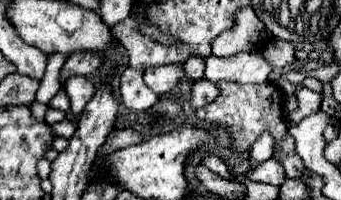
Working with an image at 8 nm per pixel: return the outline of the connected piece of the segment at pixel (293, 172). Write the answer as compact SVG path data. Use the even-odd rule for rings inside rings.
M276 153L274 157L282 161L287 177L292 179L298 179L301 177L305 166L304 163L302 163L302 159L298 159L298 155L290 155L290 159L282 159L282 155L278 155L278 153Z

